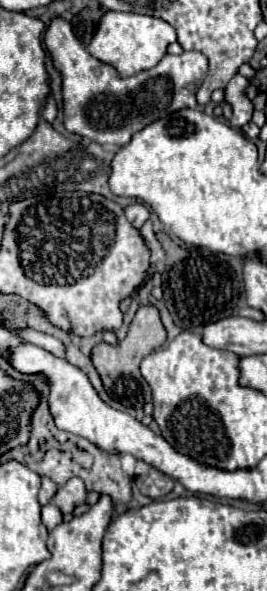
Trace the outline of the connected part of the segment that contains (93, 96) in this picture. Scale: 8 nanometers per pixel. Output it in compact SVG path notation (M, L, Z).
M61 18L53 20L49 24L49 28L45 32L45 44L53 56L55 68L63 76L63 124L65 124L65 128L69 132L79 134L83 138L89 138L97 144L113 144L113 146L121 148L121 146L131 142L133 134L137 134L145 126L153 124L155 120L163 118L167 112L173 114L173 112L183 110L183 108L199 108L195 94L197 94L205 74L207 74L207 58L201 52L183 52L179 56L165 54L155 68L139 72L139 74L129 76L129 78L117 78L113 66L107 66L105 62L93 58L87 52L87 48L73 34L71 24L61 20Z

